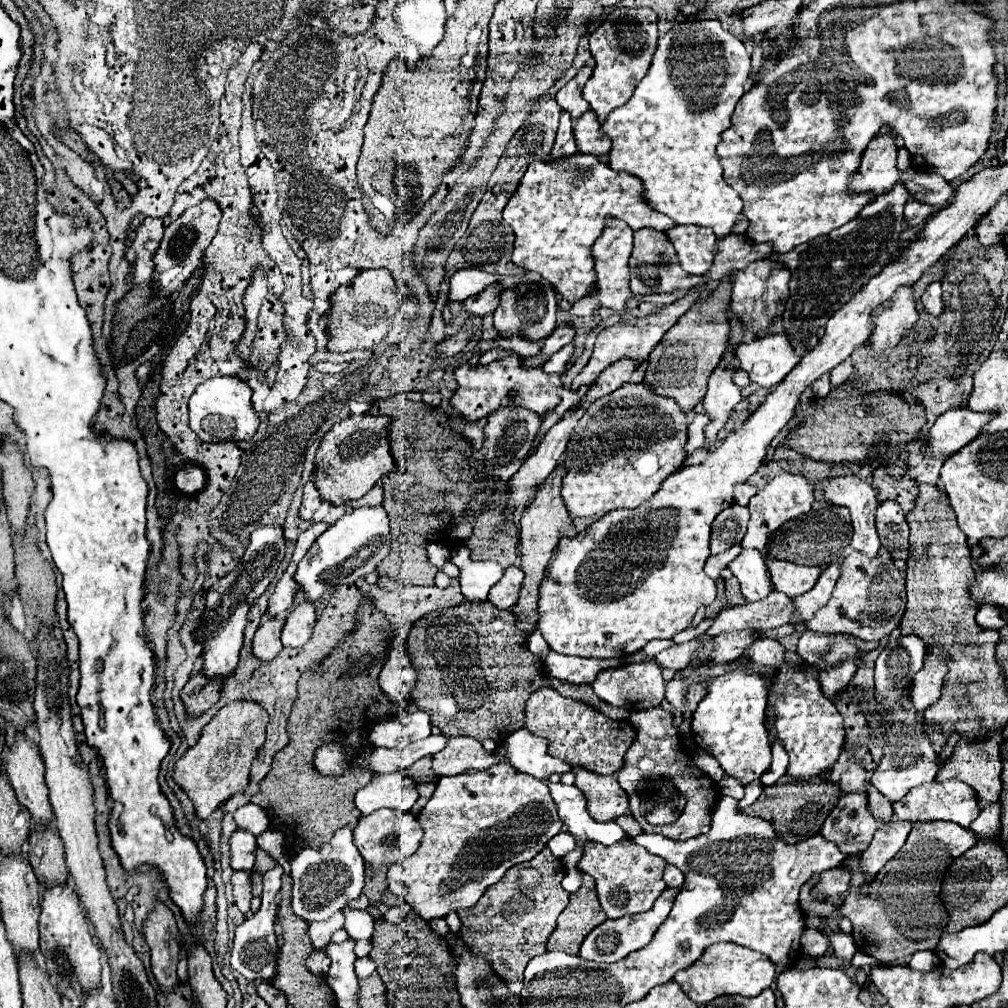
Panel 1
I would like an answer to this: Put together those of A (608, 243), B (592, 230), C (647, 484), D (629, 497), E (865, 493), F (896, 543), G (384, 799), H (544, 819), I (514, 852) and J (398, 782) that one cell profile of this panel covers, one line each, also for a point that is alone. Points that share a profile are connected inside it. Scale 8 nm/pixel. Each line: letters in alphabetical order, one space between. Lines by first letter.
A
B
C D
E
F
G J
H I

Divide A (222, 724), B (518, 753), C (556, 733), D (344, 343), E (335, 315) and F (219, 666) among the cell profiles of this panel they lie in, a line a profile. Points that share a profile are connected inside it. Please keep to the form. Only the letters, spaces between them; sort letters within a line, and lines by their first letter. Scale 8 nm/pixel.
A
B
C
D E
F

